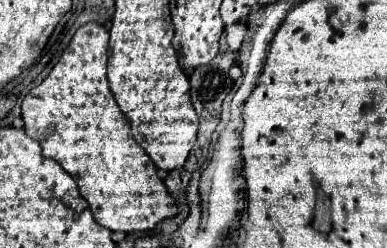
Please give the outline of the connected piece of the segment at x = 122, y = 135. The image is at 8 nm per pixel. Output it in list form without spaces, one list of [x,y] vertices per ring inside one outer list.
[[[97,22],[83,24],[71,38],[69,46],[63,50],[59,62],[49,72],[49,76],[23,98],[21,116],[25,122],[25,132],[33,140],[41,142],[43,156],[55,160],[73,176],[81,196],[89,202],[97,224],[113,232],[145,232],[153,230],[161,220],[175,216],[177,206],[175,200],[169,196],[163,180],[157,176],[157,168],[151,158],[131,138],[131,126],[119,110],[107,82],[107,52],[109,32]]]

